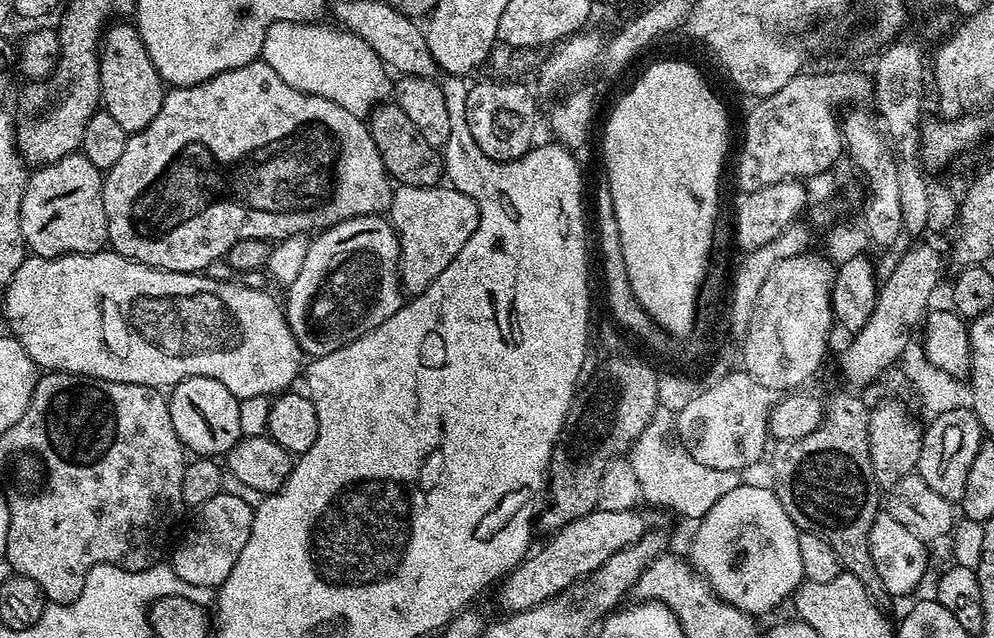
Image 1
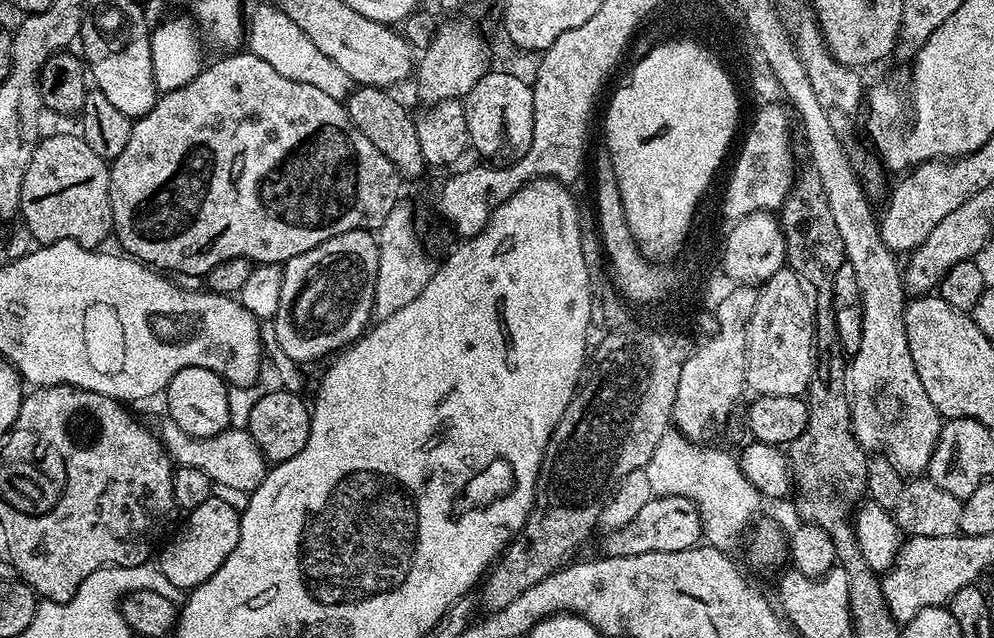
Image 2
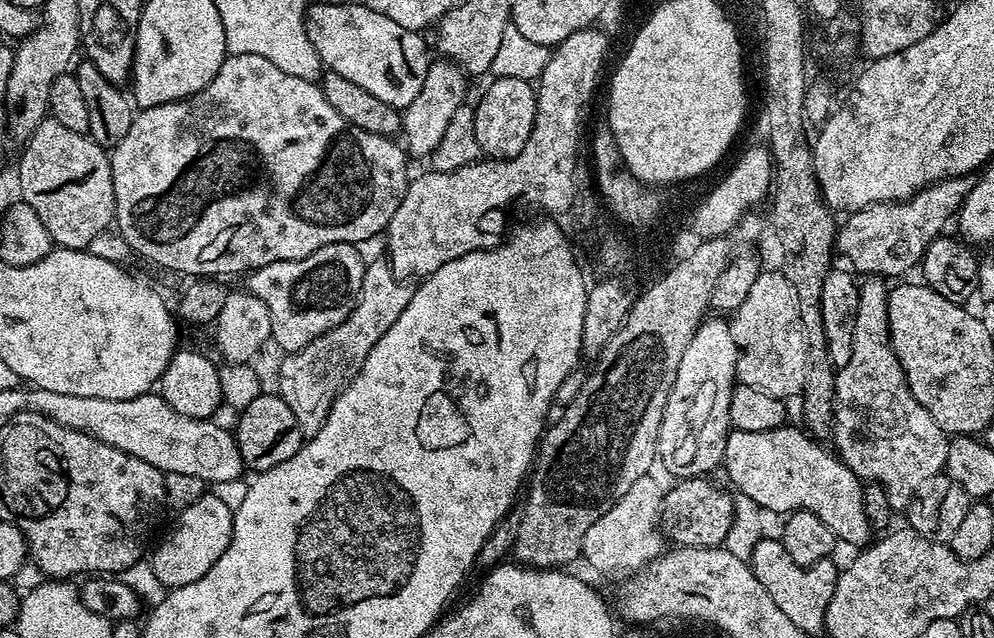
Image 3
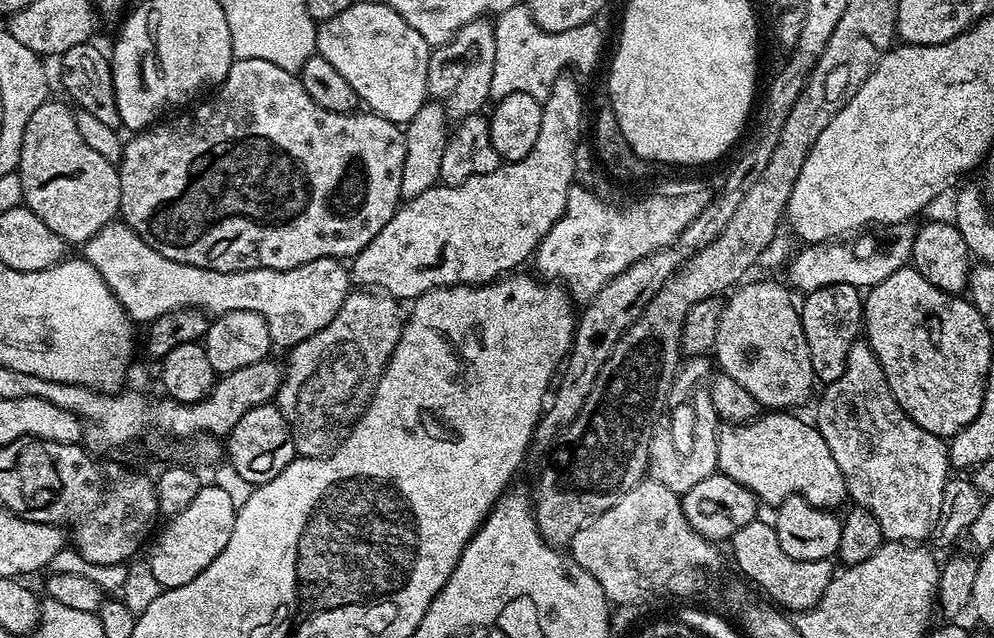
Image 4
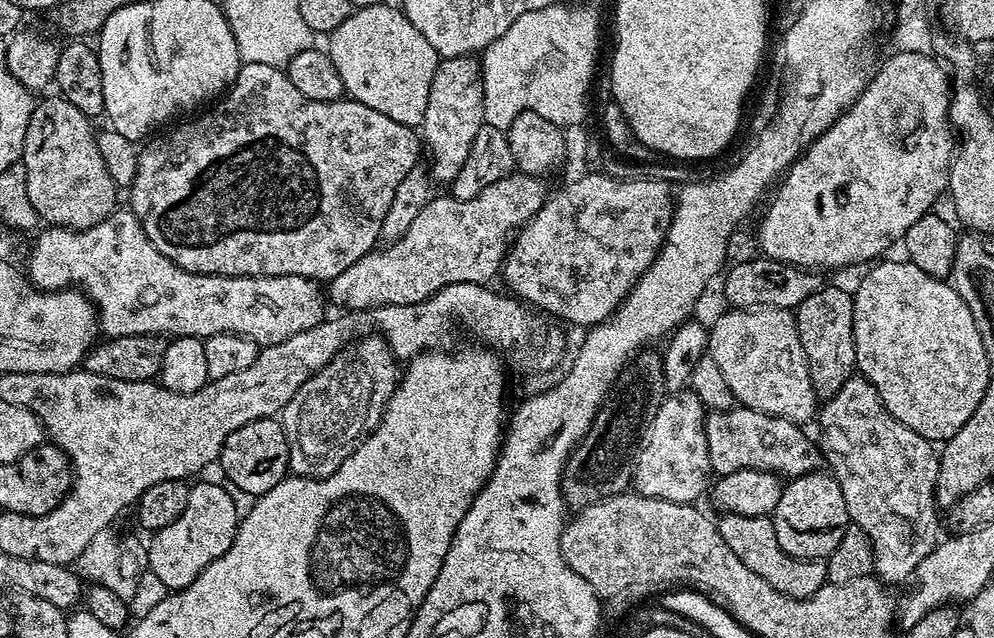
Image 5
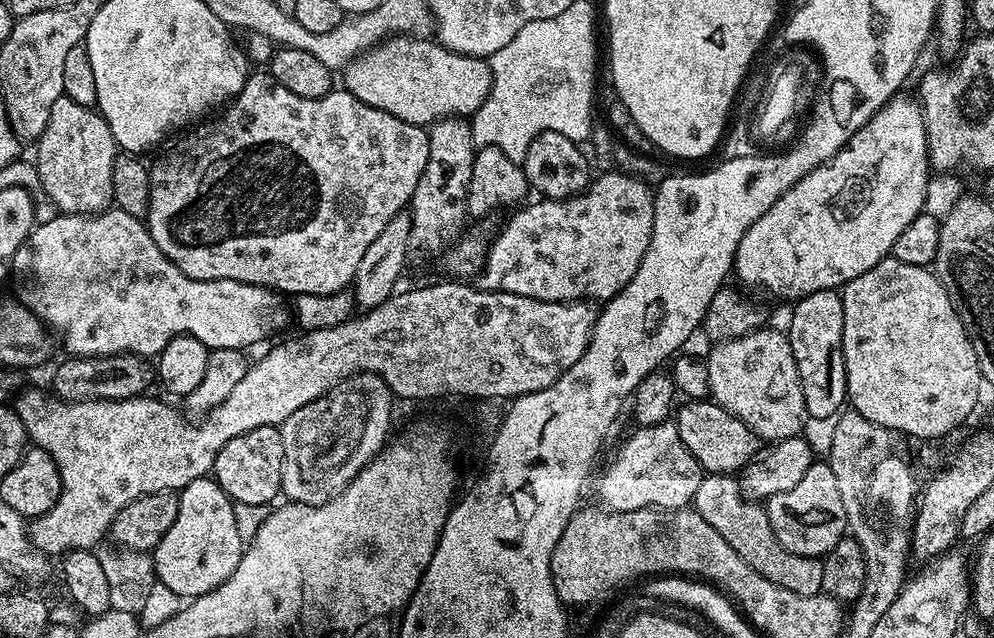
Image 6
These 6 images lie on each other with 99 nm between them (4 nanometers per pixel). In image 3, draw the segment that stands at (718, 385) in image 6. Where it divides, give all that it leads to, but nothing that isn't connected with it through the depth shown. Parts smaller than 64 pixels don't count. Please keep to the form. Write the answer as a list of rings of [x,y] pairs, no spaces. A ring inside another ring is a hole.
[[[761,271],[754,286],[750,286],[750,294],[746,294],[746,302],[731,313],[730,323],[738,353],[737,381],[754,390],[762,390],[762,394],[799,397],[806,382],[808,343],[804,337],[804,324],[800,320],[798,294],[783,271]]]

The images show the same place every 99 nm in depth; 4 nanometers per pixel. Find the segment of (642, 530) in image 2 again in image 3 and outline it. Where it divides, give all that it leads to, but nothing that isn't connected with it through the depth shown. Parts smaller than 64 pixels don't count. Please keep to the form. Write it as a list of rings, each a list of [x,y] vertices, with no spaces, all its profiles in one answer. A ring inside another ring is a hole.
[[[684,478],[677,488],[668,488],[660,507],[660,531],[682,548],[718,548],[730,532],[735,518],[733,497],[715,488],[708,478]]]

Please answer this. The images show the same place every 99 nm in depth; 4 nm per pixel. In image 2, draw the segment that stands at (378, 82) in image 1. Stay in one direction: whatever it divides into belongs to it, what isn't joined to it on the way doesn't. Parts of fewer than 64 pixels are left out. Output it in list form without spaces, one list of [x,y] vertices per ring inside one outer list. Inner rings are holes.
[[[275,3],[258,5],[253,10],[252,16],[250,12],[250,19],[246,24],[246,48],[258,58],[262,58],[262,62],[274,66],[274,70],[278,70],[282,78],[294,78],[294,82],[306,82],[306,86],[314,86],[317,90],[330,94],[330,98],[335,100],[347,101],[348,94],[354,87],[354,81],[348,77],[346,70],[338,70],[338,66],[334,66],[334,62],[330,62],[330,58],[326,58],[326,54],[322,54],[322,50],[318,50],[318,46],[314,46],[314,42],[310,42],[310,38],[306,38],[306,34],[302,34],[302,30],[298,30],[298,26],[294,26],[294,22],[286,18],[286,14]]]

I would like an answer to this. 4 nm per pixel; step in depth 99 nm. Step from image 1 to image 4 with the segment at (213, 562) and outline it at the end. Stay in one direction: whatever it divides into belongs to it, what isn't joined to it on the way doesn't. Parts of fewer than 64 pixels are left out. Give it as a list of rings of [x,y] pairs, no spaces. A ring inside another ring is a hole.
[[[208,482],[200,487],[198,495],[186,510],[182,510],[182,514],[171,517],[165,523],[168,525],[159,529],[160,537],[158,532],[151,541],[152,553],[146,556],[146,562],[150,570],[154,570],[154,578],[158,578],[161,589],[186,586],[198,578],[198,574],[202,574],[202,570],[222,554],[222,550],[226,550],[226,542],[230,542],[230,533],[234,530],[236,510],[228,495],[218,490],[216,484]]]

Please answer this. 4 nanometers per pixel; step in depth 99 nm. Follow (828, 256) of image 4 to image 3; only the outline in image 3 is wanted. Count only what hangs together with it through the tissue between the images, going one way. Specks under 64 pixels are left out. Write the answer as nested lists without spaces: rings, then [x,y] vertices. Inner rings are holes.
[[[950,176],[937,184],[929,184],[908,200],[892,200],[889,204],[868,204],[857,208],[845,224],[843,221],[839,225],[835,251],[839,255],[841,252],[857,273],[881,278],[900,276],[923,261],[930,242],[947,229],[944,227],[948,219],[959,213],[973,183],[972,176]]]

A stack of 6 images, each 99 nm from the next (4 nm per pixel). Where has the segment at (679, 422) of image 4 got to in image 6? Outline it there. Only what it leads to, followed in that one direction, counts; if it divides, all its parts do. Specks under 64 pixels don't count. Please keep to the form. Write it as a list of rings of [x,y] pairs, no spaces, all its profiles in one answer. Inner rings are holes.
[[[665,422],[649,428],[637,427],[635,431],[636,433],[617,450],[616,457],[605,466],[604,473],[596,484],[596,492],[601,500],[599,503],[610,512],[629,512],[643,508],[689,507],[695,501],[698,486],[704,481],[706,473],[694,458],[694,454],[686,450],[675,423]]]

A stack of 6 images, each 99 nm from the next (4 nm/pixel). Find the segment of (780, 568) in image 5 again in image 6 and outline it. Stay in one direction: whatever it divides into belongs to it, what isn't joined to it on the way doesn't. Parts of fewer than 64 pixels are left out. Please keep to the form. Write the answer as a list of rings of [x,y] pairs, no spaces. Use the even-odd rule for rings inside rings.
[[[722,472],[705,475],[704,481],[698,486],[694,510],[702,514],[702,518],[706,518],[706,522],[710,522],[710,526],[714,526],[714,530],[718,530],[718,534],[730,542],[730,546],[734,546],[734,554],[738,554],[746,566],[758,570],[762,578],[770,578],[774,586],[794,590],[794,594],[803,596],[819,596],[823,593],[823,559],[786,551],[770,526],[767,507],[760,502],[749,502],[740,493],[740,482],[735,475]]]

